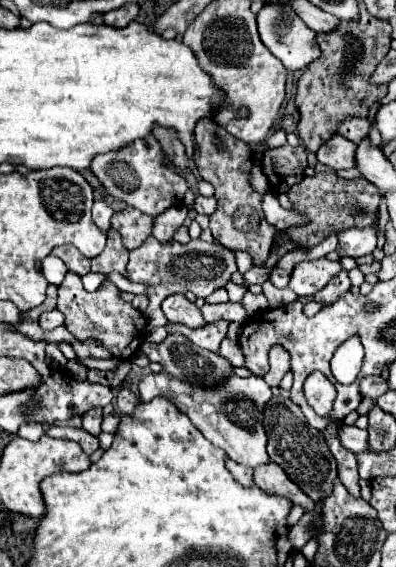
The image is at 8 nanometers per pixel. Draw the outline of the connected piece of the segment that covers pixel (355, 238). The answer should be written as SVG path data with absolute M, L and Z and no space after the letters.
M350 227L338 235L338 253L340 257L360 257L376 249L376 229L374 227Z

